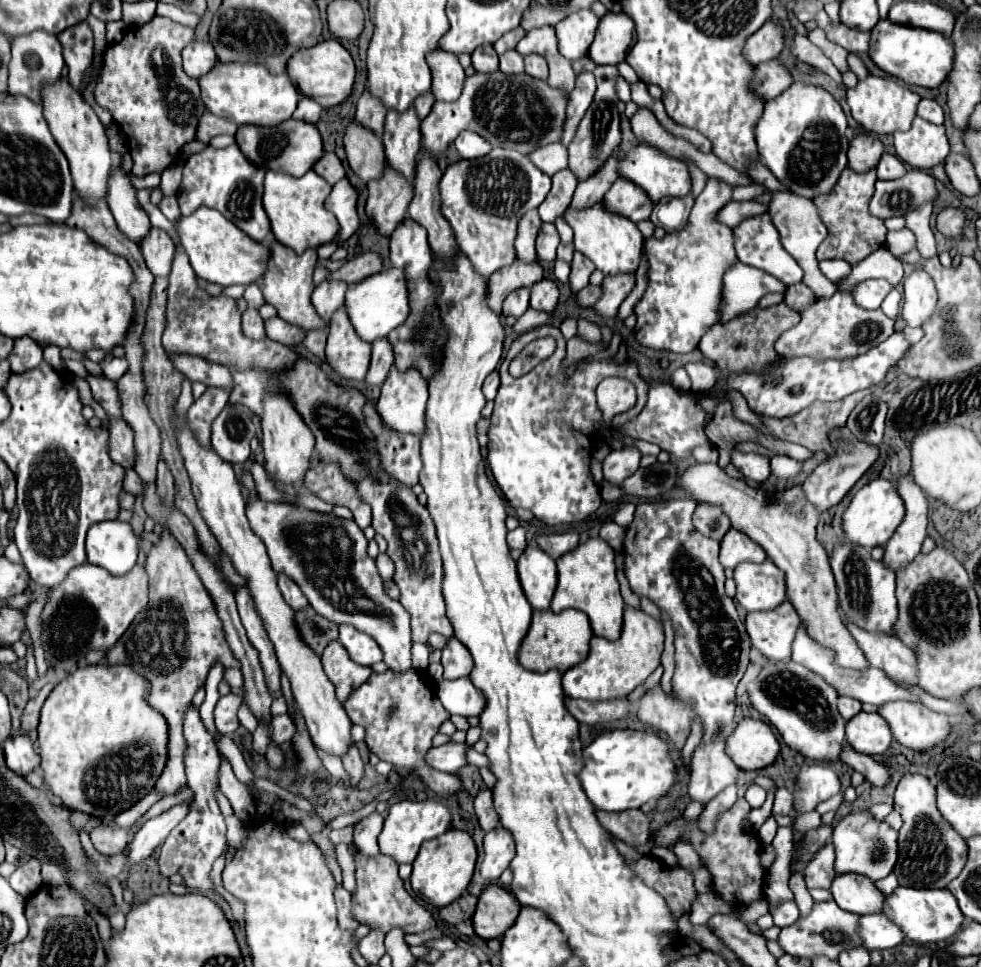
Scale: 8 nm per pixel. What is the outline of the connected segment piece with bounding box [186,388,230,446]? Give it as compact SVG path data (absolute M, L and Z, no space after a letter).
M206 388L206 392L194 400L194 404L188 408L186 418L190 422L190 430L198 436L202 446L212 446L210 444L210 424L214 418L224 410L226 400L230 392L218 390L218 388Z

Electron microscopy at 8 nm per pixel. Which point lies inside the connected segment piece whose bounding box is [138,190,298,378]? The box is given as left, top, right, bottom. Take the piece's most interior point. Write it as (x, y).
(208, 326)

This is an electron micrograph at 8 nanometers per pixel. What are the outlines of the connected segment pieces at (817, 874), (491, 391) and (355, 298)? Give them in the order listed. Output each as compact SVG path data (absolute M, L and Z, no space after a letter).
M828 844L806 866L804 880L806 880L808 888L830 888L830 884L832 884L834 878L836 878L836 870L834 870L834 846Z
M494 370L492 374L488 374L488 376L486 376L484 386L482 386L482 394L486 396L486 400L492 400L492 398L496 396L498 386L500 386L500 378L498 378L498 372Z
M388 268L382 270L380 274L374 274L354 286L348 288L346 292L346 312L358 332L360 338L366 342L374 342L376 338L382 338L390 334L394 328L402 326L410 314L410 304L408 304L408 282L404 270L398 268Z

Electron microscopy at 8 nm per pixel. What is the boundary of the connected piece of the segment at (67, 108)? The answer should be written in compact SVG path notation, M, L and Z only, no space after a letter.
M58 78L54 84L42 86L42 106L48 128L56 144L62 148L64 156L68 158L74 188L82 198L86 198L86 202L96 204L100 198L106 196L108 174L112 168L112 152L108 148L104 124L98 120L94 110L88 104L84 104L78 90L66 78Z

